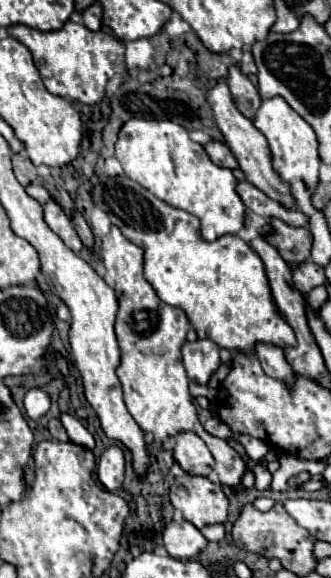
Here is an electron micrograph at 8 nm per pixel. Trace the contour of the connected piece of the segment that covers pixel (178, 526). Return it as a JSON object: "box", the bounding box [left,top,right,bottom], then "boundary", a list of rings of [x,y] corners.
{"box":[163,521,207,559],"boundary":[[[171,521],[163,531],[165,549],[175,559],[187,559],[201,553],[207,545],[203,533],[189,521]]]}

